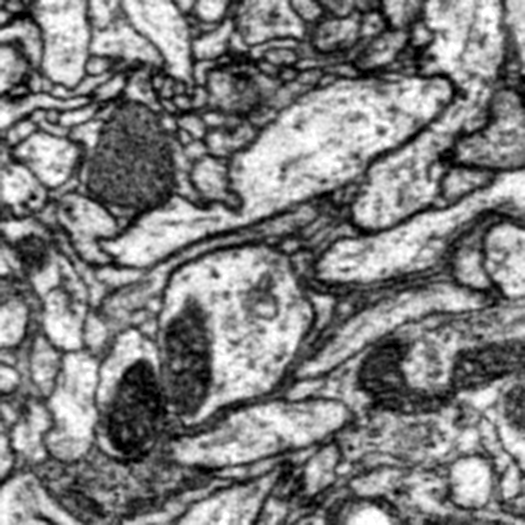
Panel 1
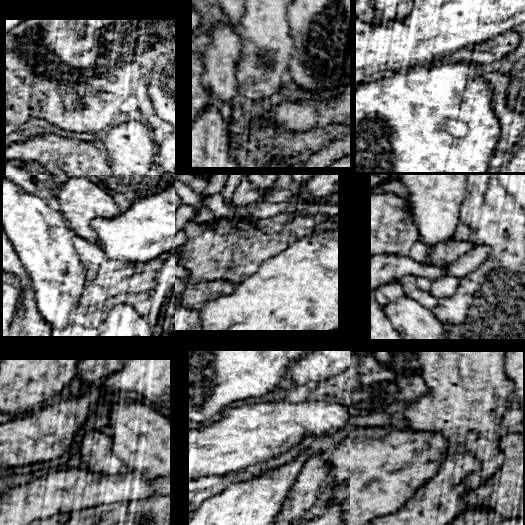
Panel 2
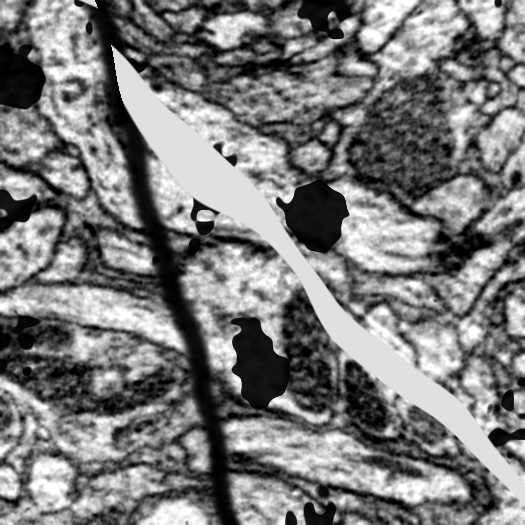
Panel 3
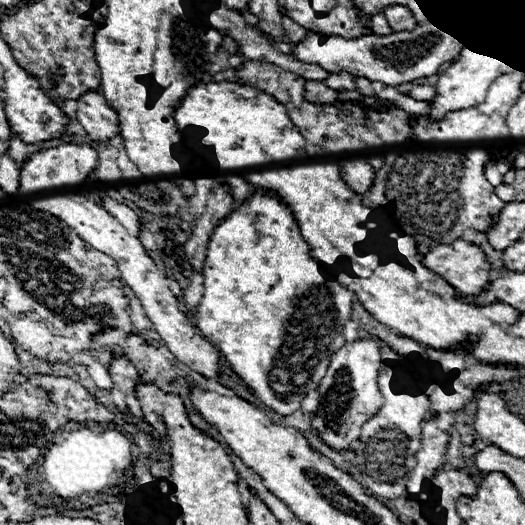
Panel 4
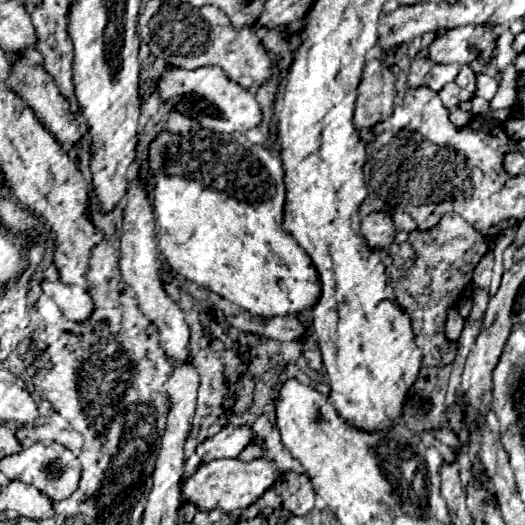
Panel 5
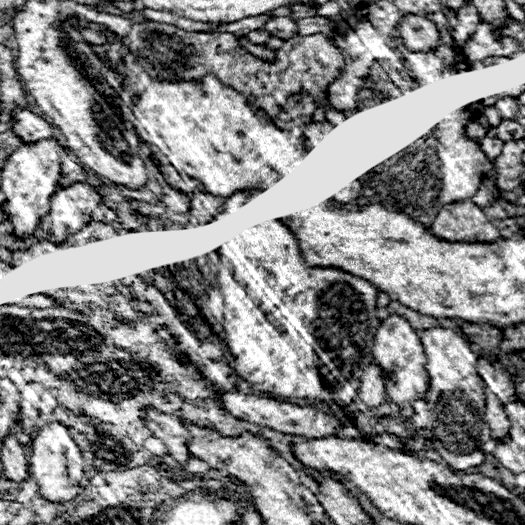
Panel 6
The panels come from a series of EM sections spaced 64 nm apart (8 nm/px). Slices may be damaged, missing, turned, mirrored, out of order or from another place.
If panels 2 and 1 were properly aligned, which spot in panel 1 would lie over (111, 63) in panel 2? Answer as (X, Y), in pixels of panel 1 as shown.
(457, 391)

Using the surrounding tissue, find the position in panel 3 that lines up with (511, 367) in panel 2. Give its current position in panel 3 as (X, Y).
(30, 1)

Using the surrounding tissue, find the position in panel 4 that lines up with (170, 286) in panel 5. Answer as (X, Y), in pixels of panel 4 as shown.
(182, 308)

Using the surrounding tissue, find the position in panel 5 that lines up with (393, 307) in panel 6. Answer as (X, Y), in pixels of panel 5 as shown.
(271, 130)

